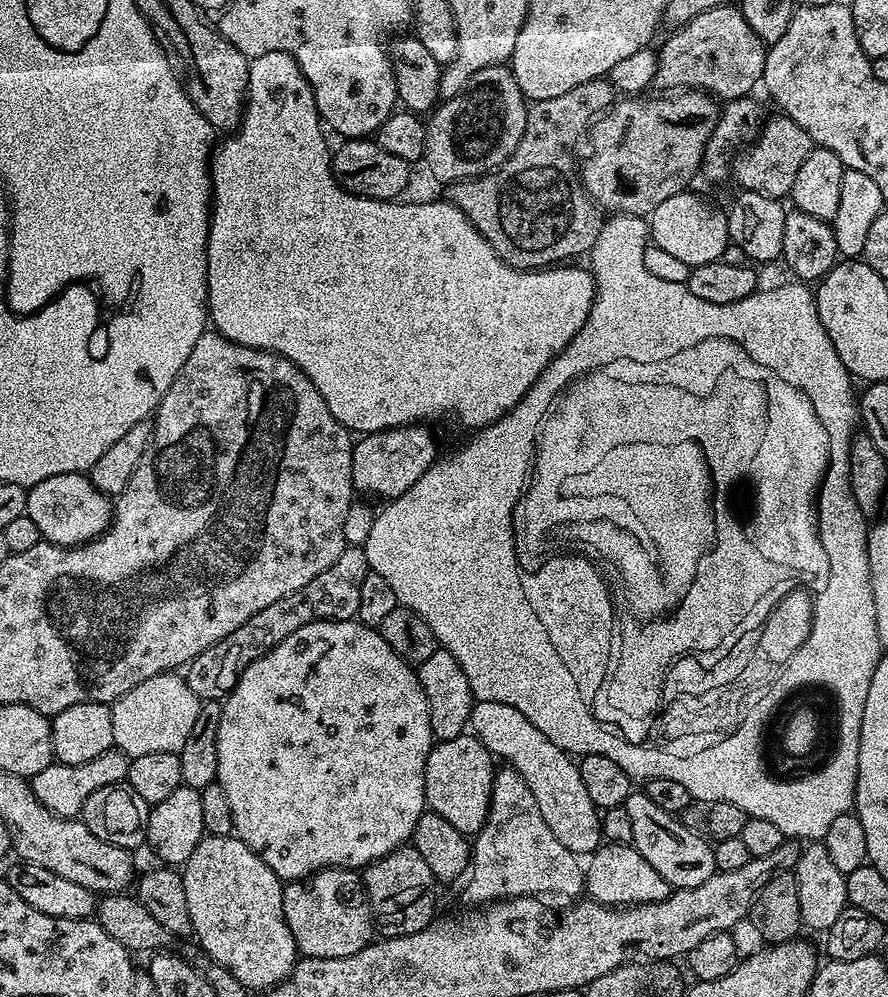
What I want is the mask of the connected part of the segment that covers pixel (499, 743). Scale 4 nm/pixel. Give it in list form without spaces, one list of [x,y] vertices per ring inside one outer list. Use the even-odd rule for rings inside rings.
[[[475,701],[469,729],[493,757],[504,758],[504,762],[526,782],[547,826],[562,846],[577,856],[589,855],[599,848],[602,842],[600,812],[583,785],[579,765],[569,753],[554,745],[550,738],[546,738],[546,734],[542,734],[524,714],[509,703]]]

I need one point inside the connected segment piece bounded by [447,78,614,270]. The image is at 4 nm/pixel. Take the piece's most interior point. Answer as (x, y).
(534, 211)

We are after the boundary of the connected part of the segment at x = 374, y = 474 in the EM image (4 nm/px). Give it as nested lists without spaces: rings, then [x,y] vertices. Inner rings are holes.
[[[406,424],[402,428],[387,428],[381,432],[361,435],[352,446],[352,486],[357,493],[377,496],[387,502],[406,494],[431,464],[436,463],[436,440],[428,426]]]

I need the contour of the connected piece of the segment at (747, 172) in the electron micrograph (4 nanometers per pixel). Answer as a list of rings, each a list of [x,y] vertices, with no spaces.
[[[776,114],[773,120],[763,121],[764,129],[756,140],[756,145],[749,152],[744,152],[735,157],[730,165],[731,175],[736,175],[739,186],[745,192],[757,192],[775,200],[787,197],[794,186],[794,178],[802,162],[806,162],[806,154],[810,154],[814,141],[802,126],[792,121],[791,116]]]

